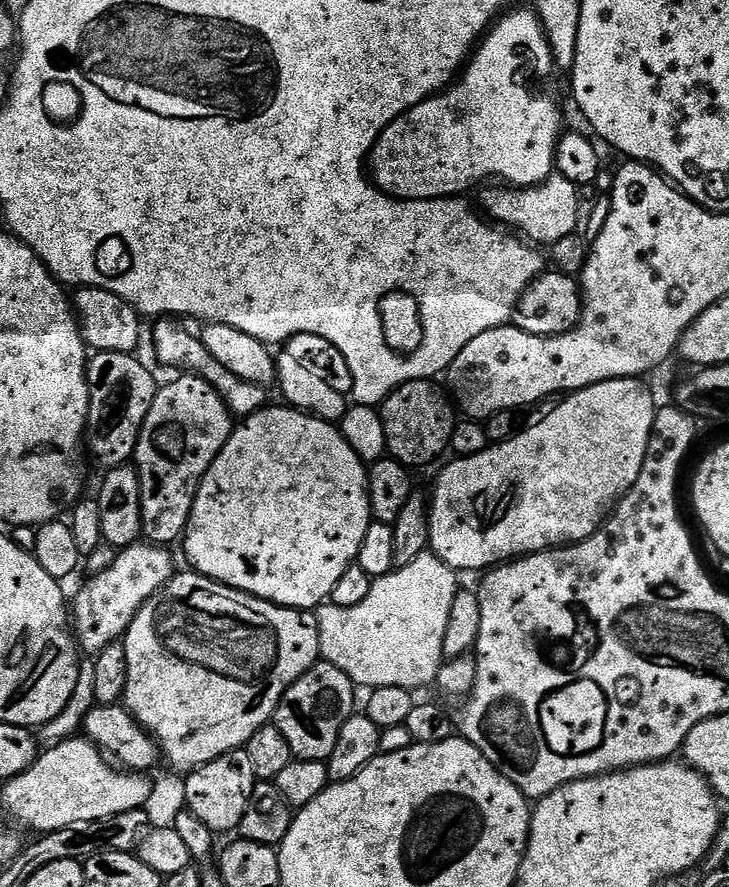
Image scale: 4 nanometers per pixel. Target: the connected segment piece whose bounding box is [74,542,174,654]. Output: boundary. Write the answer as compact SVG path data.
M131 544L117 551L116 561L108 570L89 579L89 584L76 596L76 608L74 604L74 636L83 651L85 648L88 654L98 654L123 641L138 610L172 579L174 569L168 552L171 551L159 544Z

